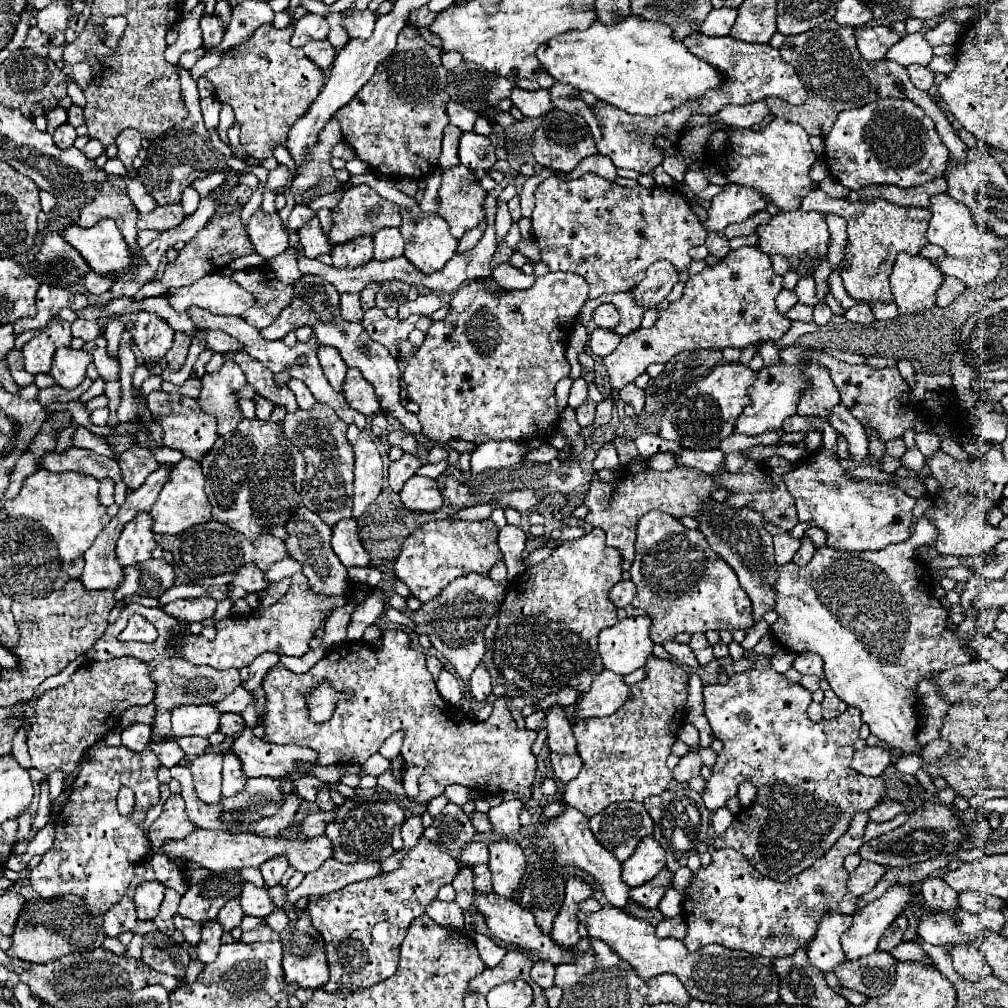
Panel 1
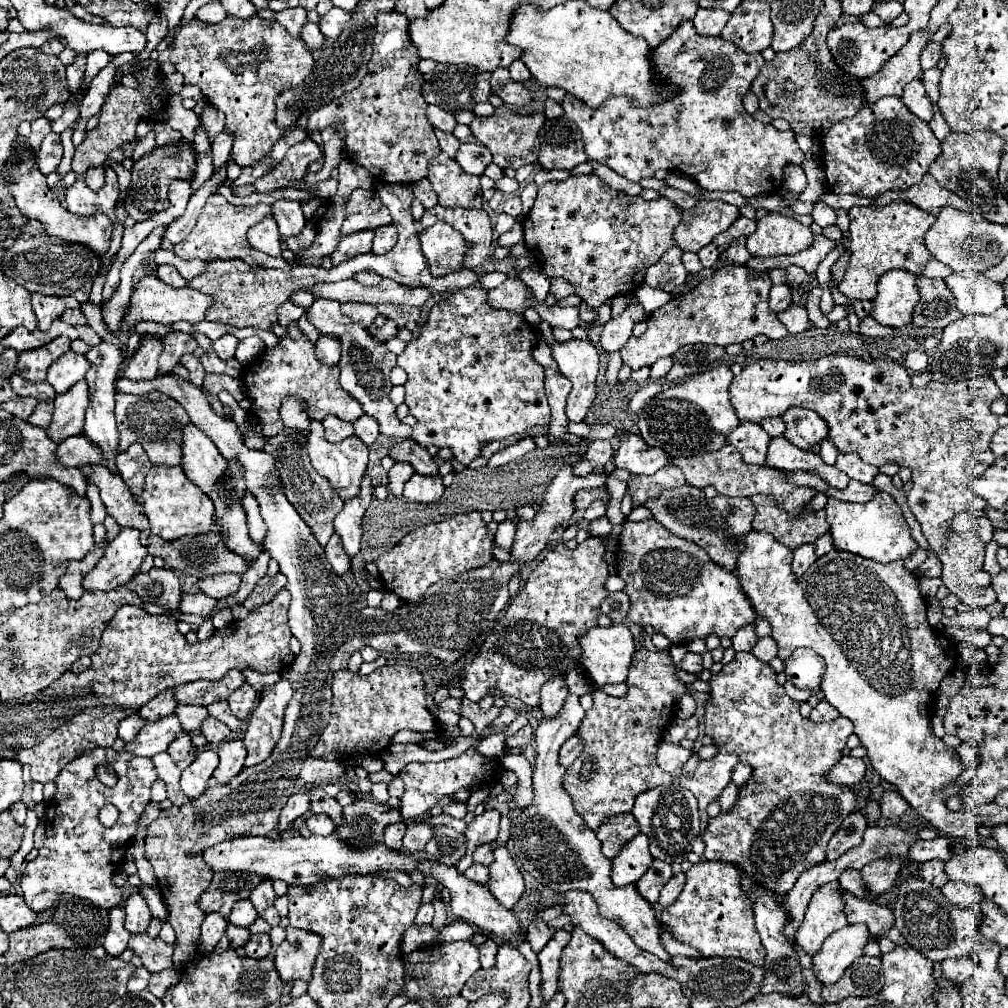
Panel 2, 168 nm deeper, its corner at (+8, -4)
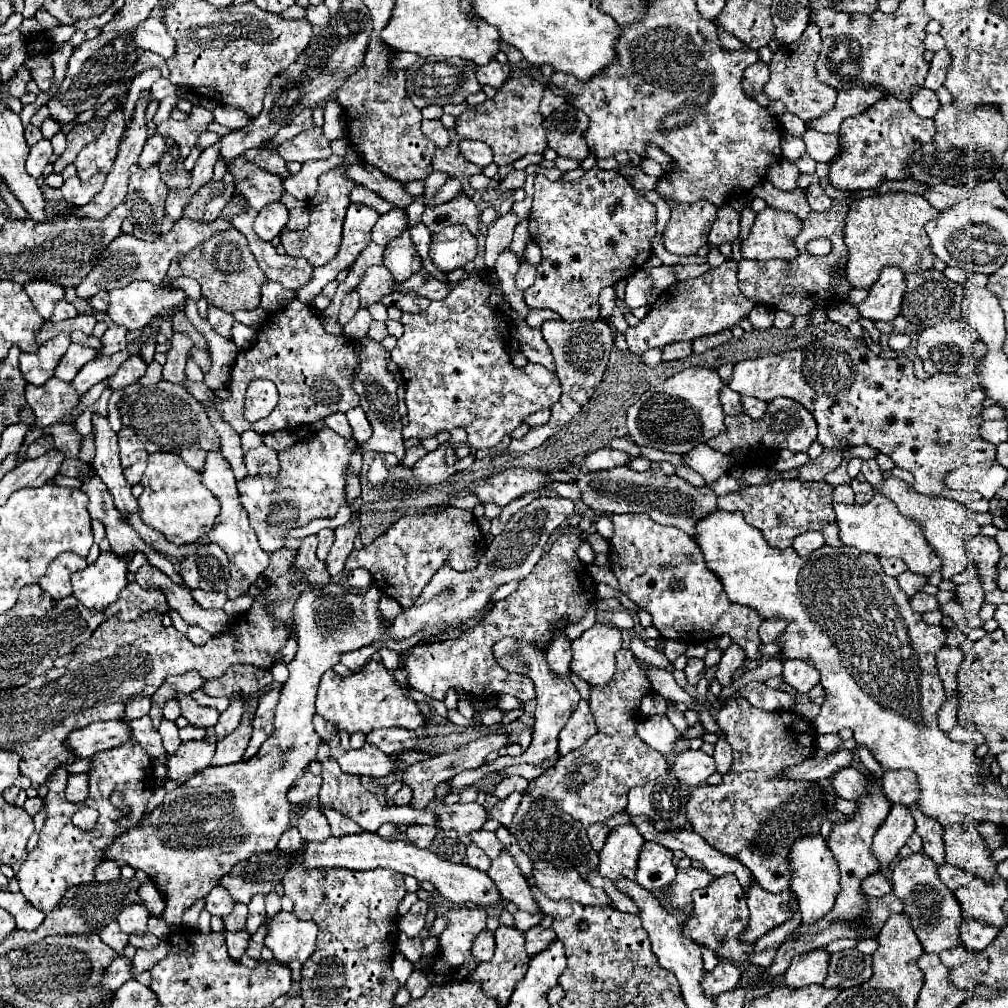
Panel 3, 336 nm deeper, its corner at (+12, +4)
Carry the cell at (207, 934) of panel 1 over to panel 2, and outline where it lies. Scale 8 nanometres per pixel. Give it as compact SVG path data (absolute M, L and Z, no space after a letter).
M215 911L213 913L207 913L205 921L203 921L203 927L201 927L201 939L203 939L203 945L199 951L203 953L211 953L215 943L225 935L225 927L227 927L227 919L217 915Z

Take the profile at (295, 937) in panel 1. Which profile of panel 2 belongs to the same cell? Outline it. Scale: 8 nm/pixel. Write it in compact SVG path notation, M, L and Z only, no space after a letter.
M287 927L285 941L275 951L275 967L279 977L287 981L309 981L315 957L321 949L321 937L311 931Z

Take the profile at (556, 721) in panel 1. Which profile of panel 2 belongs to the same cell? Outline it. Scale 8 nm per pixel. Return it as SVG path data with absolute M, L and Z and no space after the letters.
M563 675L549 679L549 683L545 683L541 687L541 711L543 711L543 715L547 715L547 717L557 715L557 711L563 707L563 701L567 695L569 695L569 689L565 685Z

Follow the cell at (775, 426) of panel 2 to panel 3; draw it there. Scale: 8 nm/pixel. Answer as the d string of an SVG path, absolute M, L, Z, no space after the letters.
M741 397L741 401L745 403L745 413L751 417L751 419L761 419L767 411L767 403L761 401L761 399L745 399Z

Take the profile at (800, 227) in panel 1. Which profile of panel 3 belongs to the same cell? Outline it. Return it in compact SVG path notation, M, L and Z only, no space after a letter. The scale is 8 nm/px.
M765 207L757 213L749 237L741 243L745 259L795 259L795 237L801 233L803 223L793 213Z

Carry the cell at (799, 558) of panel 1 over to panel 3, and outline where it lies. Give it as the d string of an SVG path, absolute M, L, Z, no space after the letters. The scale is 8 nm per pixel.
M811 531L811 533L803 533L801 537L797 537L795 543L793 543L793 549L795 549L801 557L805 557L805 555L813 553L815 549L819 549L819 547L823 547L823 545L825 545L825 539L823 539L821 531Z

